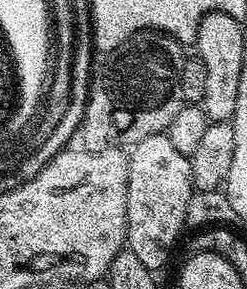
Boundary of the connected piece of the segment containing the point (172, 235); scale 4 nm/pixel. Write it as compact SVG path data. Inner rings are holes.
M163 133L139 140L127 157L127 248L135 252L149 270L161 272L173 254L173 245L187 230L187 204L194 192L189 155L178 152L171 145L168 133Z

